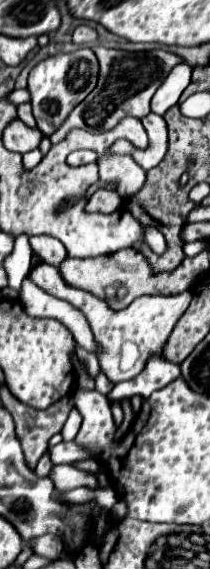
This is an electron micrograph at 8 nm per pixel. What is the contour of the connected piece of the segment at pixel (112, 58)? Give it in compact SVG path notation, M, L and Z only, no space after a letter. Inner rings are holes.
M103 46L91 48L99 60L99 80L95 90L73 108L73 112L67 116L67 120L51 134L51 142L57 144L71 128L83 128L91 132L103 132L111 130L119 124L119 120L127 116L143 118L151 112L151 98L157 92L157 88L163 84L167 74L173 70L173 66L185 62L181 56L167 52L163 48L155 48L151 52L125 52L125 50L111 50Z

